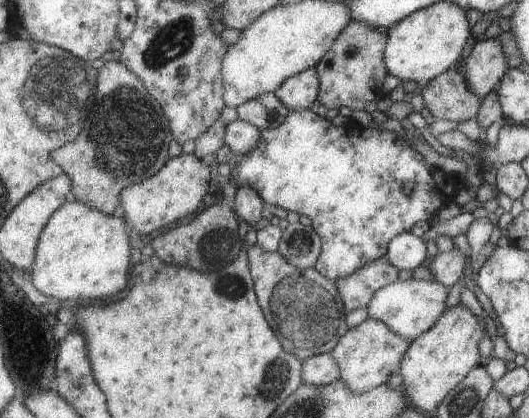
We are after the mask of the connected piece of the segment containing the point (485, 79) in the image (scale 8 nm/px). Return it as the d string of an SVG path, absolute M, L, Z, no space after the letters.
M496 38L478 40L465 53L462 60L462 71L467 87L480 99L488 95L494 85L504 77L508 71L506 55L501 43Z

